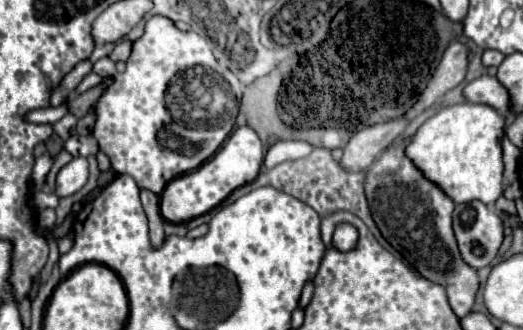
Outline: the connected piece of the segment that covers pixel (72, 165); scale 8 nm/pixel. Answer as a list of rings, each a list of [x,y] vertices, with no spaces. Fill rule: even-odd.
[[[73,158],[69,164],[65,164],[59,174],[57,174],[57,188],[55,194],[59,198],[63,196],[71,196],[77,190],[81,190],[85,186],[89,178],[89,168],[87,168],[87,160],[85,158]]]

